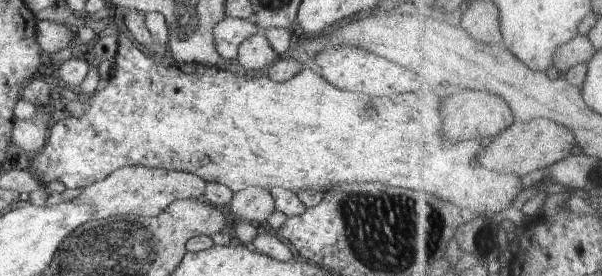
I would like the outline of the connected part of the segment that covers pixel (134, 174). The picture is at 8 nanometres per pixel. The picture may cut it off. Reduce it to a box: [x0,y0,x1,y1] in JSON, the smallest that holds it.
[74,166,207,218]

